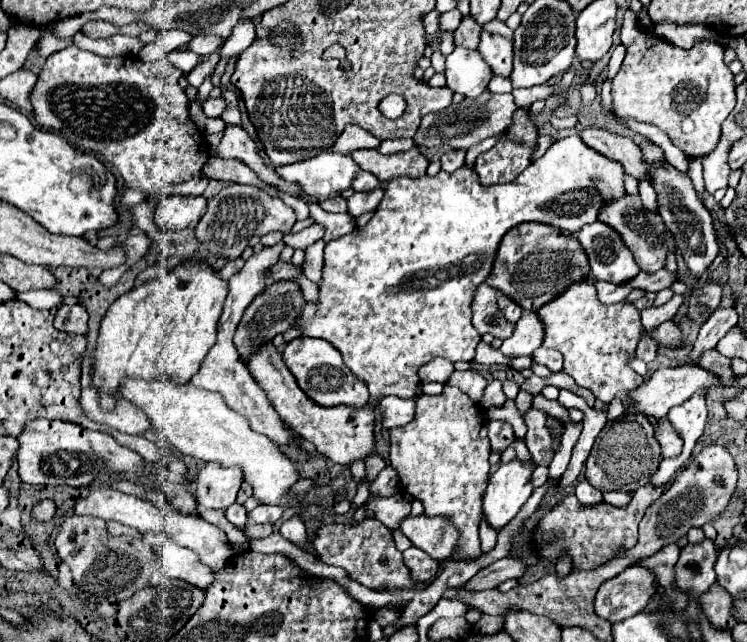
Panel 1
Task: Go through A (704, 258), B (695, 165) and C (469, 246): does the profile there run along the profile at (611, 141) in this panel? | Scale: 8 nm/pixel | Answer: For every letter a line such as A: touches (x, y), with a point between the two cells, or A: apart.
A: touches (650, 172)
B: apart
C: touches (601, 153)

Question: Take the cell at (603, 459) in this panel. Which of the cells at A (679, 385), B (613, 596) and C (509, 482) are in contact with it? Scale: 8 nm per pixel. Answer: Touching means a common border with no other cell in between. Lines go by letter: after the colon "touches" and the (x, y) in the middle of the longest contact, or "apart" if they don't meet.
A: touches (639, 414)
B: apart
C: apart

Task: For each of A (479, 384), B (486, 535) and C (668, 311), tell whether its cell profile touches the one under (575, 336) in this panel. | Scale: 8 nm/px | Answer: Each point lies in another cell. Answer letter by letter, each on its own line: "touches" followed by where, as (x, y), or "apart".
A: apart
B: apart
C: touches (642, 322)

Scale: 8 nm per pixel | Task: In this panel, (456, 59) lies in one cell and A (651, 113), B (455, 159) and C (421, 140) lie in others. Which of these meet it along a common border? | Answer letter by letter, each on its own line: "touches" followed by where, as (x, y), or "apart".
A: apart
B: apart
C: touches (477, 95)

